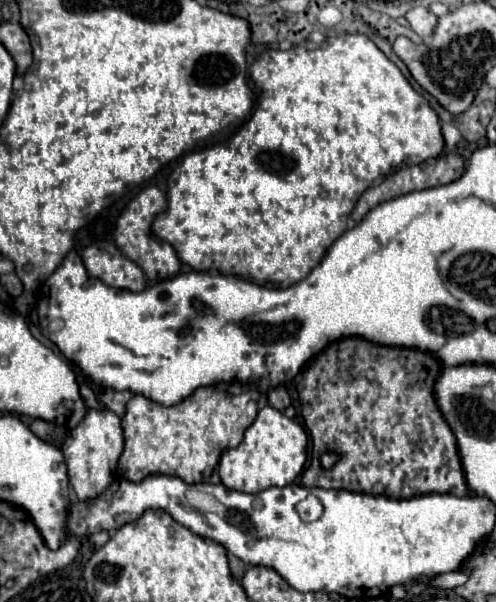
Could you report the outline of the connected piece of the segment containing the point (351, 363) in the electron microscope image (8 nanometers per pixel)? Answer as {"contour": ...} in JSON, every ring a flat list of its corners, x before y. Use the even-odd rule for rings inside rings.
{"contour":[[359,336,333,340,295,376,295,386,301,398,301,416,313,442,311,462,301,474,299,484,305,488,335,488,395,500,423,494,475,496,463,474,455,434,435,402,435,382,441,368,443,364,431,352,387,348],[325,452,339,456,331,468,323,468,319,462]]}

